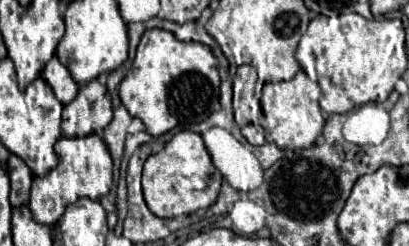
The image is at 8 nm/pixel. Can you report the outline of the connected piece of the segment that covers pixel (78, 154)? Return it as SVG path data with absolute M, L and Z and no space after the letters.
M91 133L87 137L61 137L55 145L57 149L57 167L53 167L45 175L33 177L33 187L31 187L31 199L29 207L33 217L45 225L55 225L65 207L77 201L79 197L93 197L101 199L107 195L111 183L113 183L113 159L107 143L97 135Z

